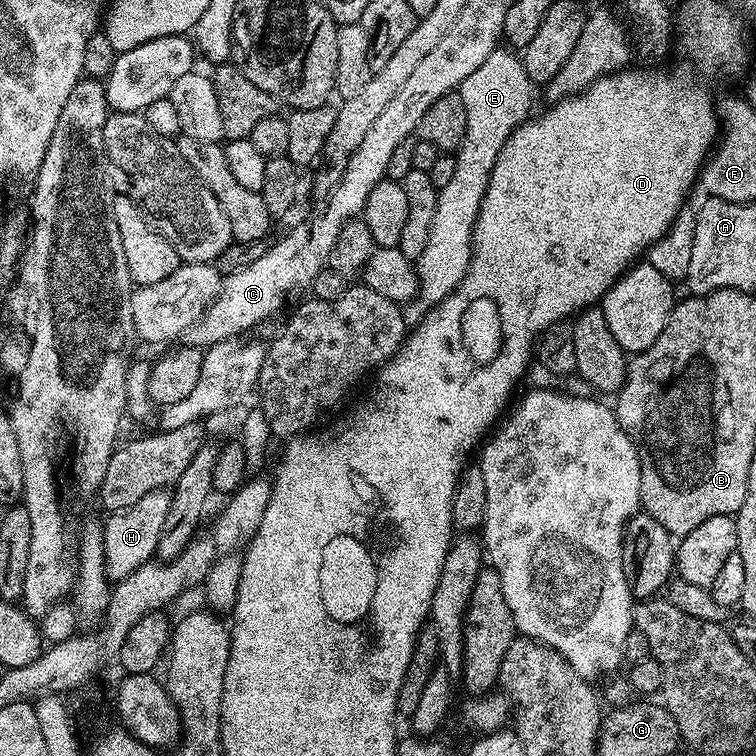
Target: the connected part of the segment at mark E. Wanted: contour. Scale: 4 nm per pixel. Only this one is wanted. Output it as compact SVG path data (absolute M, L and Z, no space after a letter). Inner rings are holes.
M497 47L478 70L474 70L466 82L458 89L462 98L462 106L466 106L466 134L459 148L455 149L454 174L450 183L438 190L438 206L434 206L434 222L430 225L430 238L426 241L426 250L415 260L416 276L420 279L420 289L416 297L403 305L404 318L408 326L415 326L436 304L442 303L462 282L472 261L472 235L476 229L476 219L482 206L482 198L486 194L486 186L490 182L490 174L494 170L494 162L498 162L498 154L502 154L502 146L510 138L510 134L525 120L529 119L532 108L532 88L534 82L526 74L523 59L515 51L507 47Z

